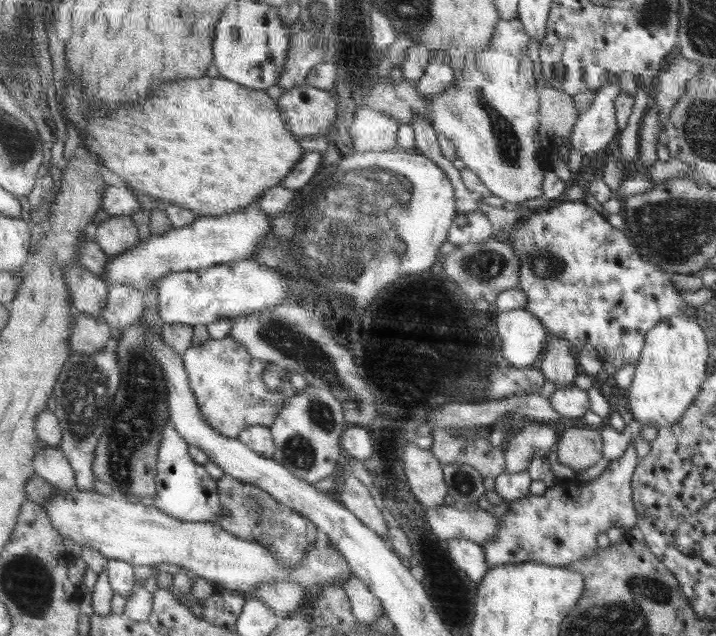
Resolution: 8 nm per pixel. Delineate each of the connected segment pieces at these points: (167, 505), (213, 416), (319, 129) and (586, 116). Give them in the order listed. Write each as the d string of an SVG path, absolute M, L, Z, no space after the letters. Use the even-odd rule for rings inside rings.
M167 423L163 428L163 442L157 457L157 494L149 502L161 512L183 521L218 522L224 506L220 502L220 494L216 494L216 482L208 476L204 465L189 455L190 445L172 425Z
M230 334L221 339L209 338L200 345L191 344L180 356L201 413L224 437L237 438L253 425L269 427L283 412L289 399L299 394L288 380L288 370L285 370L286 379L281 392L266 388L261 375L271 365L270 362L250 355L248 349Z
M300 84L278 98L282 119L286 128L308 141L314 134L326 134L336 120L338 100L327 90Z
M619 80L599 88L593 106L581 111L570 134L572 148L582 154L610 149L620 133L615 119L614 99L622 92Z

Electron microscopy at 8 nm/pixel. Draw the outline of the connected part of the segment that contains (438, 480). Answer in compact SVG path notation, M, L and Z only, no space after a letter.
M410 441L404 449L403 460L404 474L418 502L426 508L441 506L446 496L446 486L437 457Z

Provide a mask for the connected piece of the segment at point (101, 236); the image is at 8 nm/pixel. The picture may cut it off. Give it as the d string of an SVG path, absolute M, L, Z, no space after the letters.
M110 215L98 225L94 240L108 256L120 256L138 245L139 232L130 216Z

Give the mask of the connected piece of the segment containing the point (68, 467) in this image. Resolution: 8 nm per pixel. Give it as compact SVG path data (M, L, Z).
M43 446L42 450L34 452L33 466L38 476L56 488L68 491L74 490L77 486L72 464L60 448Z

